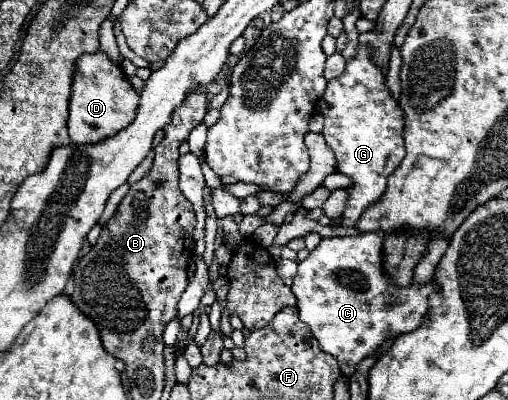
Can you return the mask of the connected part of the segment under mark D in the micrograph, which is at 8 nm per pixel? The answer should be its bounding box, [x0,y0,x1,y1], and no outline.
[69,52,139,144]

